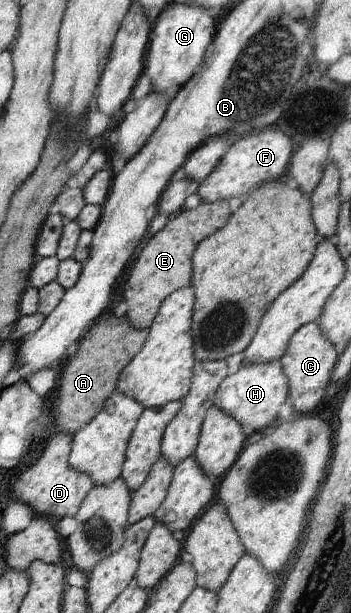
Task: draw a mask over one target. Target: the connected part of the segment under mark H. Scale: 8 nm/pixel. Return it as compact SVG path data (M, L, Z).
M281 360L265 364L244 364L222 382L216 394L215 405L227 411L228 415L242 425L252 427L258 435L264 428L276 423L278 409L286 403L290 390Z

